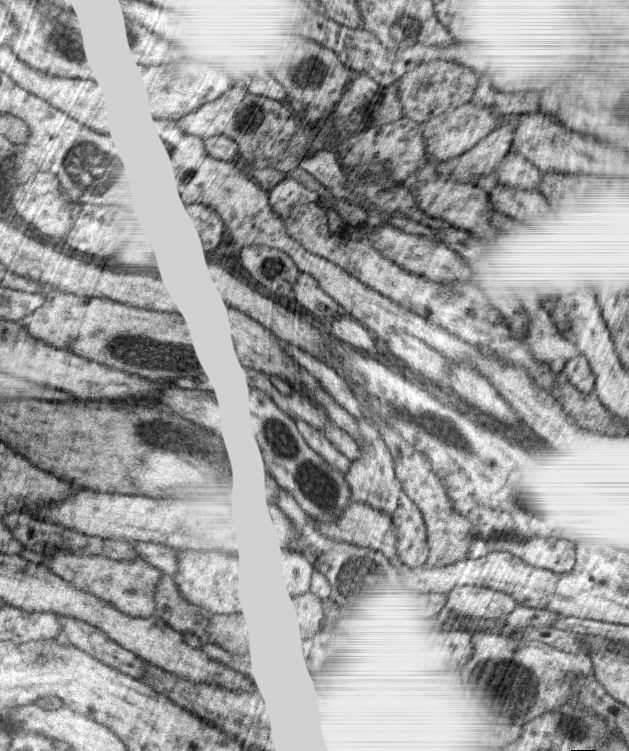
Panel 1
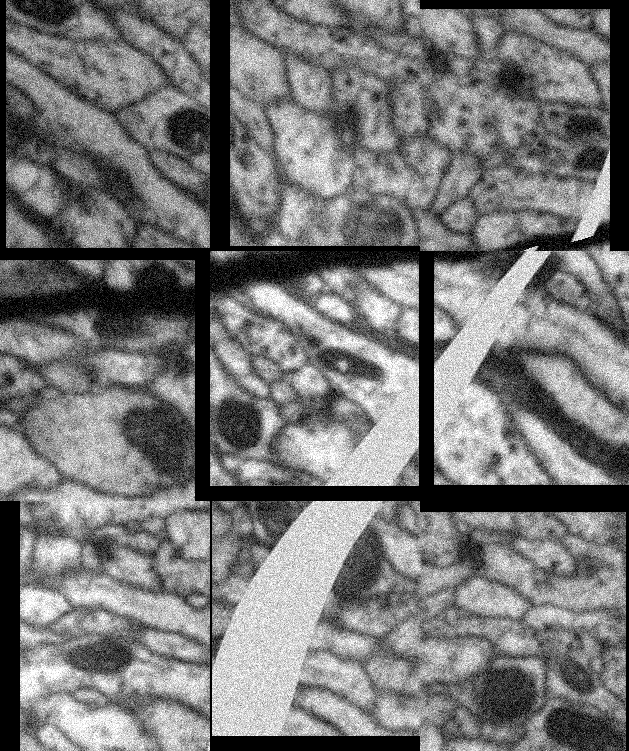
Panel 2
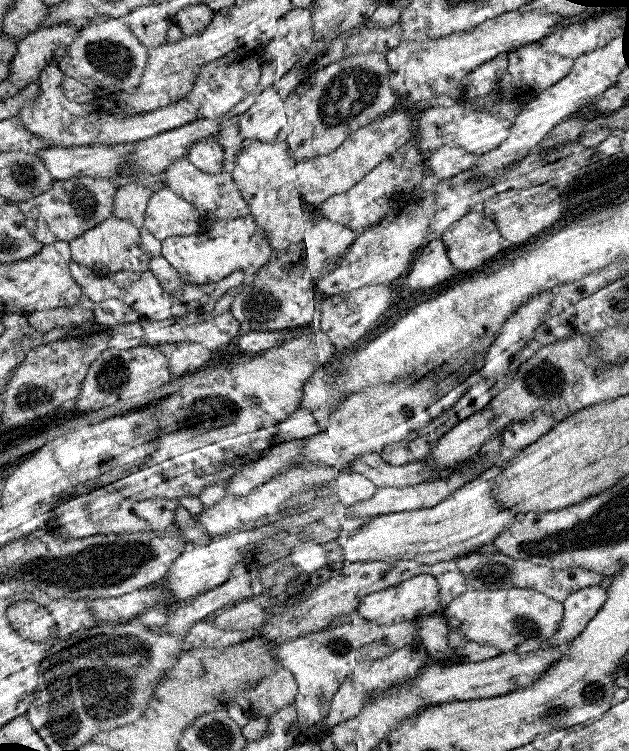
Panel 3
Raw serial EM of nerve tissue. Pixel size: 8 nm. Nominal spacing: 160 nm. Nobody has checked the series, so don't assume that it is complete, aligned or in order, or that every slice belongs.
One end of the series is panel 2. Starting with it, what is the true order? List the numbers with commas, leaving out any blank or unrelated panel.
2, 1, 3

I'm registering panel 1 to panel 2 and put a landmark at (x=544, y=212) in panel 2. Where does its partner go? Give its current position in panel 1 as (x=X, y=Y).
(x=597, y=173)

